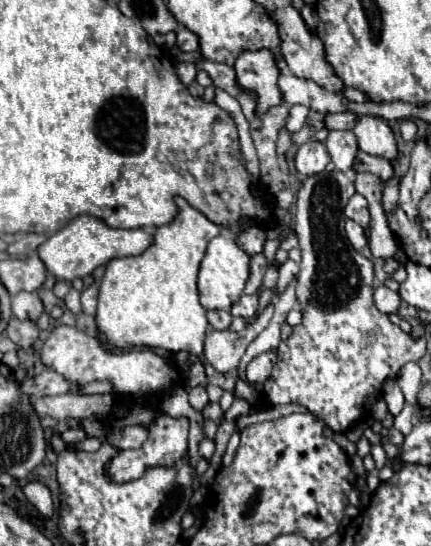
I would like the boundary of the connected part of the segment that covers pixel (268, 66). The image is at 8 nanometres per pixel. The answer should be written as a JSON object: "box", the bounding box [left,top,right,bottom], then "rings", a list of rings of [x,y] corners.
{"box":[235,49,281,115],"rings":[[[269,49],[241,53],[235,61],[235,73],[237,73],[237,85],[241,89],[257,93],[259,115],[263,115],[269,107],[281,103],[281,91],[277,87],[279,69]]]}

